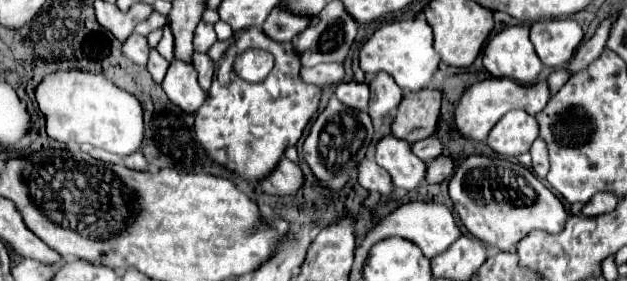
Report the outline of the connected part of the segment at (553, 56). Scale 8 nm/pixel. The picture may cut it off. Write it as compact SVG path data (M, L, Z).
M541 19L531 23L529 39L541 63L555 69L569 63L583 39L583 29L575 19Z

